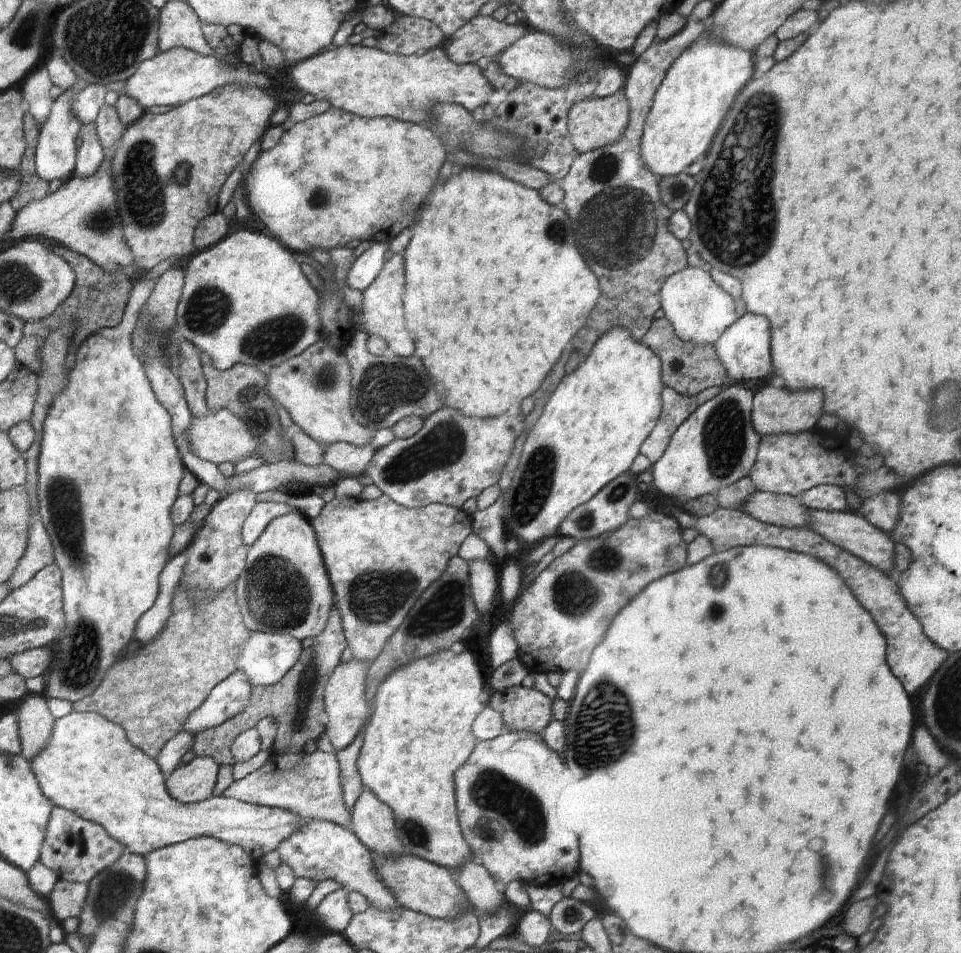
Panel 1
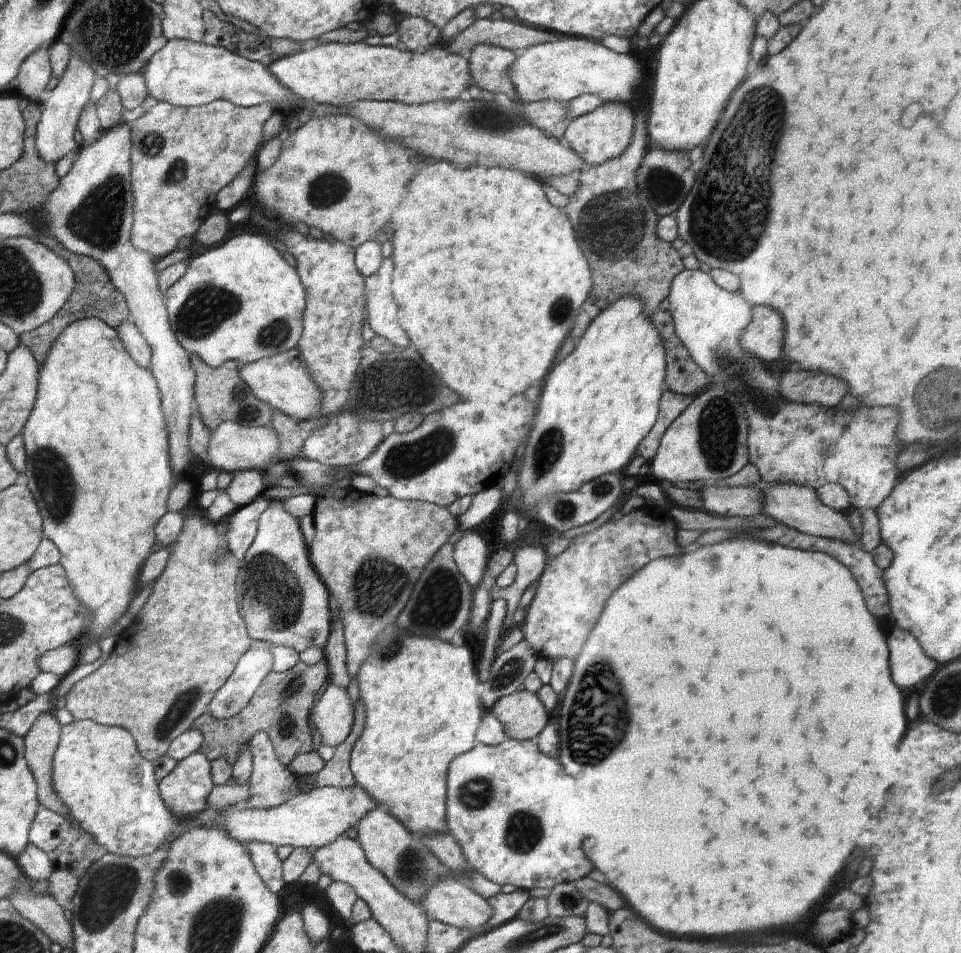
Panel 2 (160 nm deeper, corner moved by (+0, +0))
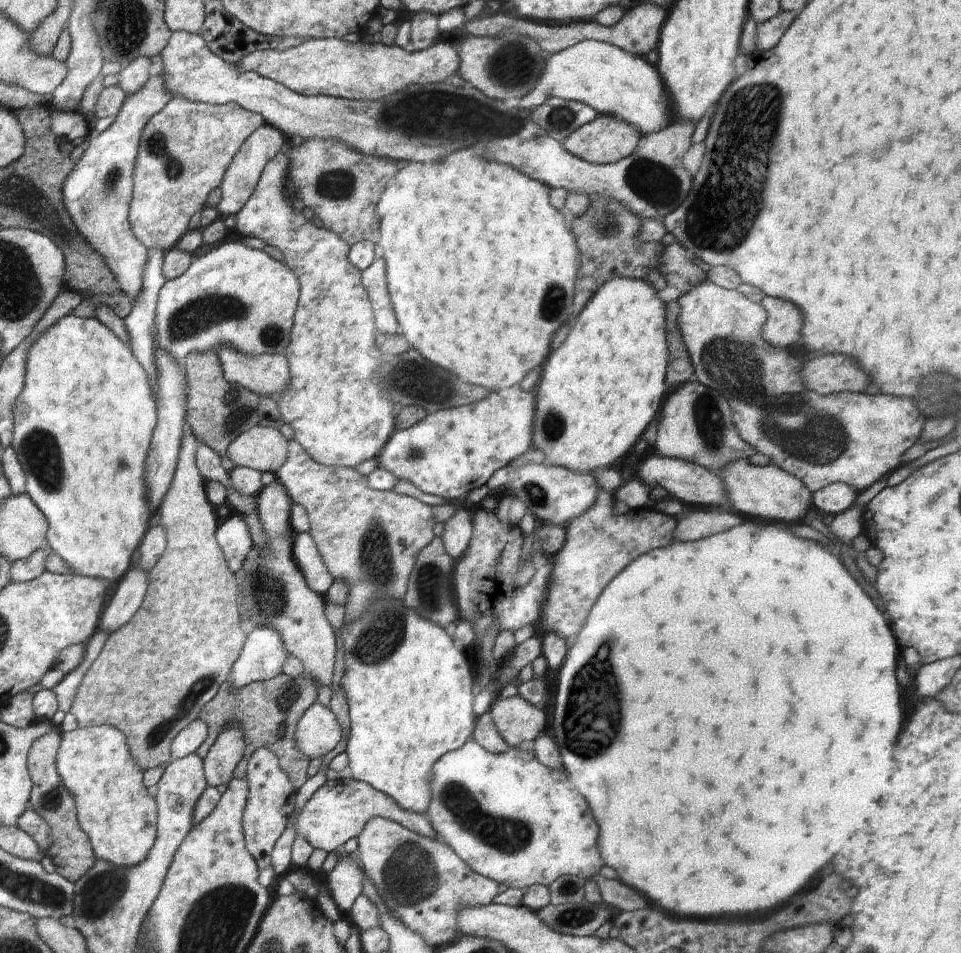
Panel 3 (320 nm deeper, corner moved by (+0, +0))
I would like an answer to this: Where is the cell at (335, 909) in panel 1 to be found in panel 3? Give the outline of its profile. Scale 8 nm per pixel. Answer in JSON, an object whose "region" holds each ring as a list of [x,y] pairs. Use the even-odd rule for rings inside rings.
{"region":[[[344,854],[328,873],[327,888],[335,905],[342,912],[348,912],[354,901],[363,893],[365,874],[359,859],[354,854]]]}

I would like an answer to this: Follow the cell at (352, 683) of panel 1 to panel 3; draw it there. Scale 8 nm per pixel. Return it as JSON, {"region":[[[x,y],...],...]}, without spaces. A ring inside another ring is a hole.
{"region":[[[318,700],[300,717],[295,732],[295,743],[310,760],[323,758],[343,739],[341,726],[330,708]]]}

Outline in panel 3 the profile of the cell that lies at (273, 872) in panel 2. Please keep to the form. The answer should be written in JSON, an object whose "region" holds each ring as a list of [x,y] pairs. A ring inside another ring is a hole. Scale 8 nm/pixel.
{"region":[[[264,747],[256,749],[252,753],[247,763],[245,776],[250,785],[246,812],[243,815],[247,850],[258,862],[259,883],[264,888],[272,888],[276,882],[276,874],[270,866],[270,852],[272,852],[278,836],[284,832],[290,812],[294,810],[296,791],[293,789],[293,784],[288,782],[287,773],[280,768],[278,757]]]}

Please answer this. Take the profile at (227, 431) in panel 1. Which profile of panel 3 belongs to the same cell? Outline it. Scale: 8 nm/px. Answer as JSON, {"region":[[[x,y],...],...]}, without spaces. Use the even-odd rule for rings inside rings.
{"region":[[[256,425],[239,434],[226,456],[236,467],[275,473],[289,458],[289,442],[278,429]]]}

